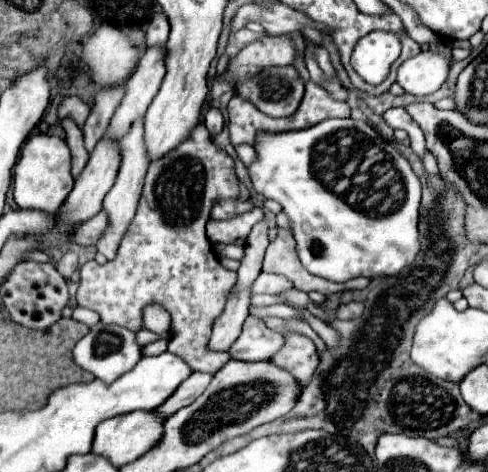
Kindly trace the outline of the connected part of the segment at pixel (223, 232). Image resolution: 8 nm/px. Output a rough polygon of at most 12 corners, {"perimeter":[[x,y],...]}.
{"perimeter":[[261,208],[231,218],[209,220],[213,244],[247,242],[251,228],[263,220]]}

